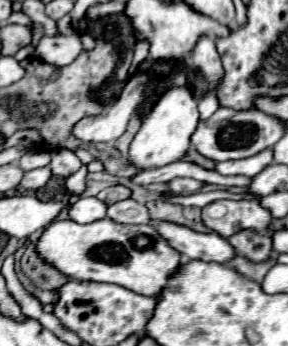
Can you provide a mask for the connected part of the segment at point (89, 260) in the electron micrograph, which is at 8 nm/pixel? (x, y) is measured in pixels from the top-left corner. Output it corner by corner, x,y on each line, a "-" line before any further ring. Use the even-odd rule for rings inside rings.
111,219
89,225
79,225
75,221
51,223
37,245
37,253
71,279
115,283
151,297
159,297
167,281
183,265
181,253
169,247
169,241
159,235
153,223
117,225

